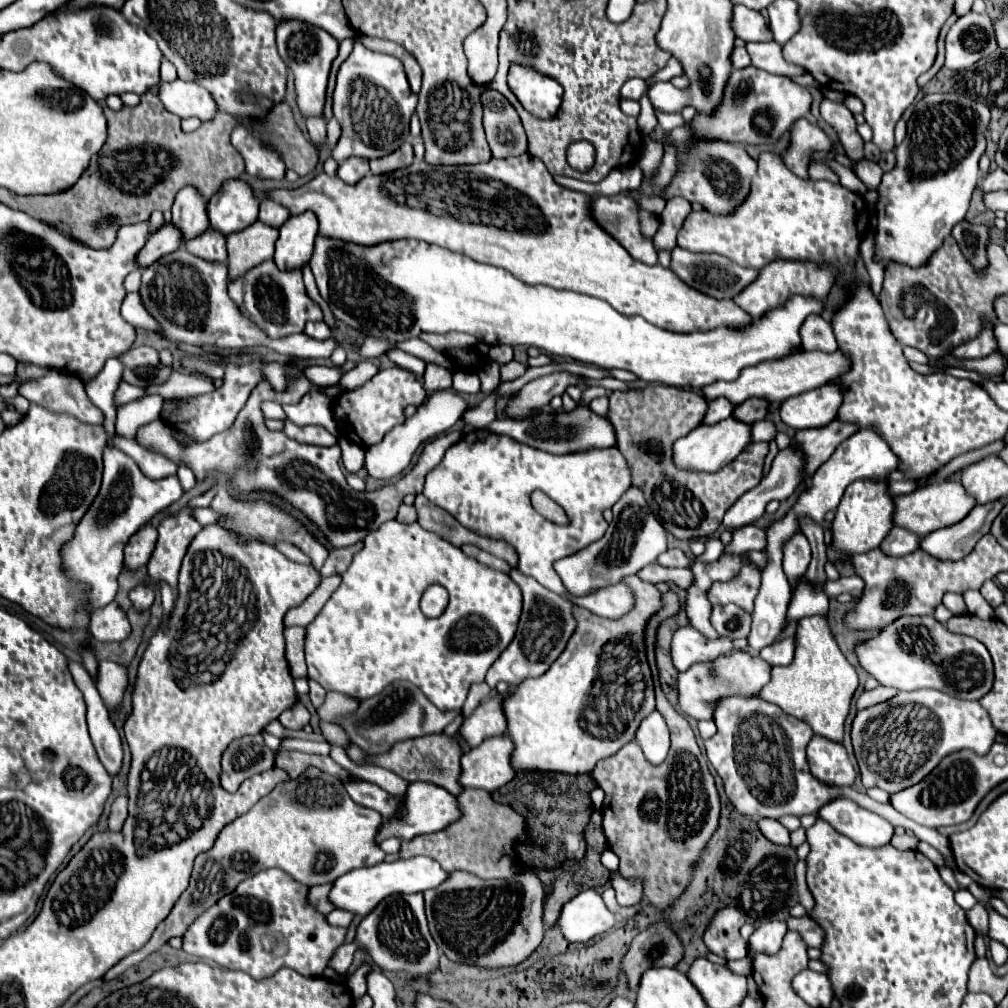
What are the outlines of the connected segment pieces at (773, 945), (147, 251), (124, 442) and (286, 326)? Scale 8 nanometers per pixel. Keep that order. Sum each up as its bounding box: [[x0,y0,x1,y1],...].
[[748,921,786,955],[136,225,182,269],[114,437,176,479],[228,261,322,339]]

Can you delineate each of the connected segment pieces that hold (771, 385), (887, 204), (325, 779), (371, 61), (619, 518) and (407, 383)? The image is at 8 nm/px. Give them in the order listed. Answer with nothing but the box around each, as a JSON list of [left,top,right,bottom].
[[702,351,846,405],[876,93,990,265],[102,767,386,981],[332,37,418,163],[554,487,666,597],[334,369,426,449]]

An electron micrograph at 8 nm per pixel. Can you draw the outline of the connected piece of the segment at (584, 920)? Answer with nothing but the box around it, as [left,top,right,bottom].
[558,889,616,943]

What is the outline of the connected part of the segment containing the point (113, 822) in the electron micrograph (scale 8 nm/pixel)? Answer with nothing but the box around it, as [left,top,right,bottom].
[110,797,128,833]

